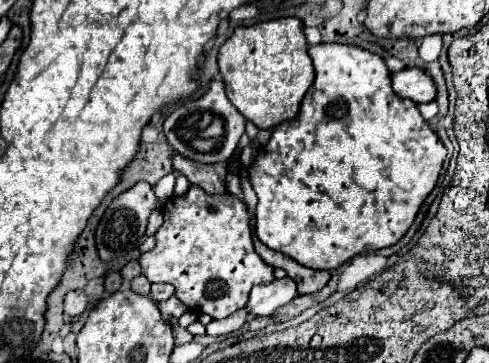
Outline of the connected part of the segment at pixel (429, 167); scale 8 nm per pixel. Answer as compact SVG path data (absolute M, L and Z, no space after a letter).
M324 42L314 44L314 46L308 48L308 54L310 54L310 58L314 62L314 68L316 68L316 80L310 86L310 90L306 92L298 116L278 124L272 130L272 138L268 140L266 146L262 146L258 150L252 166L248 168L248 176L250 176L252 188L258 196L258 206L256 206L256 218L258 218L256 234L258 234L258 240L262 244L266 244L270 250L282 252L282 254L286 254L288 258L296 260L302 266L332 272L332 270L340 268L344 262L352 260L358 254L376 252L380 248L388 248L388 246L396 244L410 230L420 206L424 204L424 200L428 198L432 188L436 186L442 164L446 160L446 148L440 142L440 138L432 132L430 124L422 118L418 106L412 100L402 100L394 94L392 74L386 68L386 62L378 54L374 54L370 50L364 50L360 46L354 46L354 44L338 44L338 42L334 42L334 44L324 44Z

